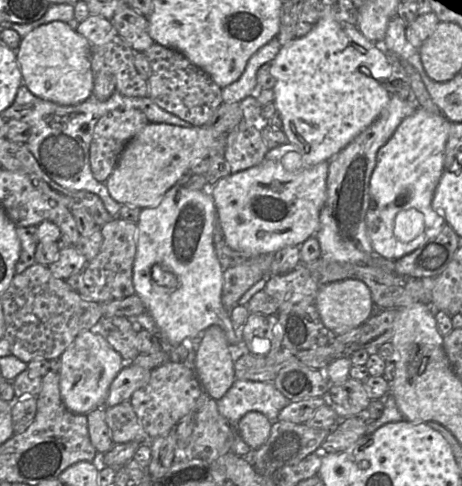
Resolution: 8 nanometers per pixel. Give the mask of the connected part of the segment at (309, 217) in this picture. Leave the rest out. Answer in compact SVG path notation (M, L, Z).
M286 142L269 149L260 164L231 173L213 185L216 214L229 247L266 255L285 246L300 247L315 235L327 197L329 161L307 167L303 163L297 147Z

